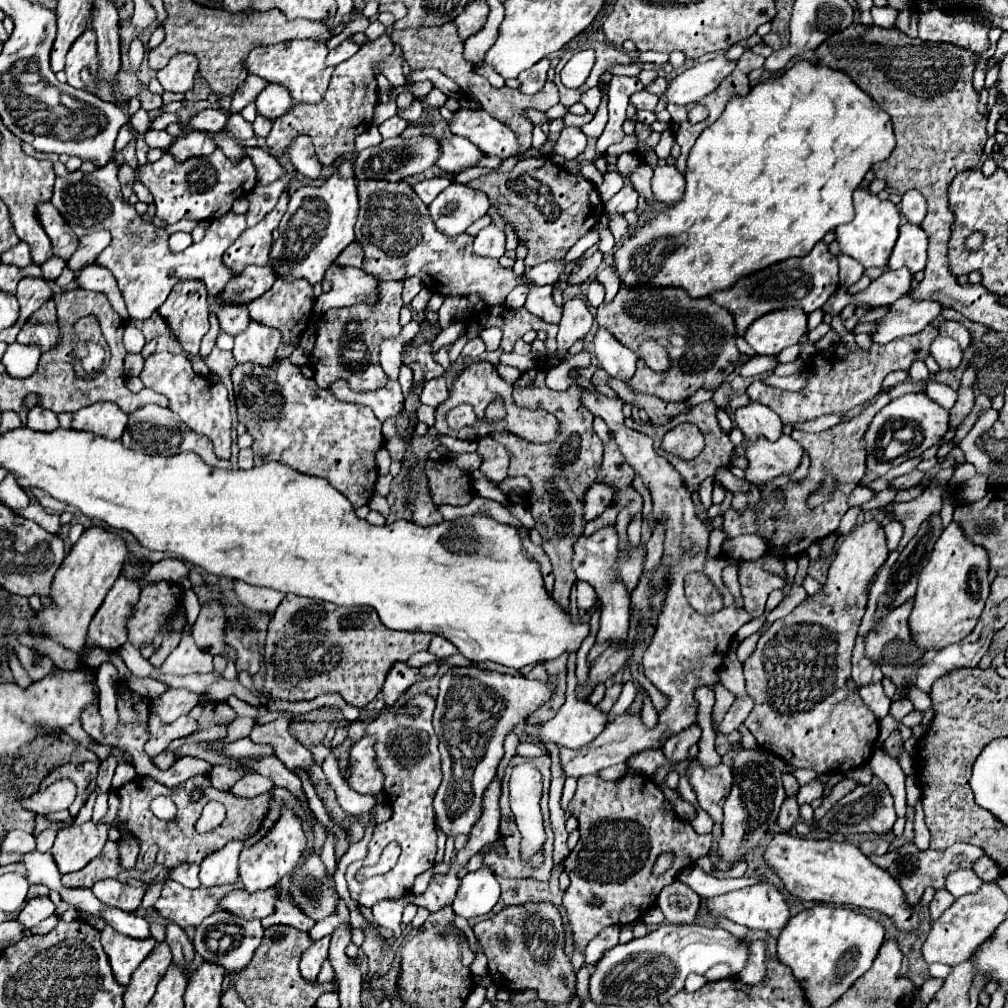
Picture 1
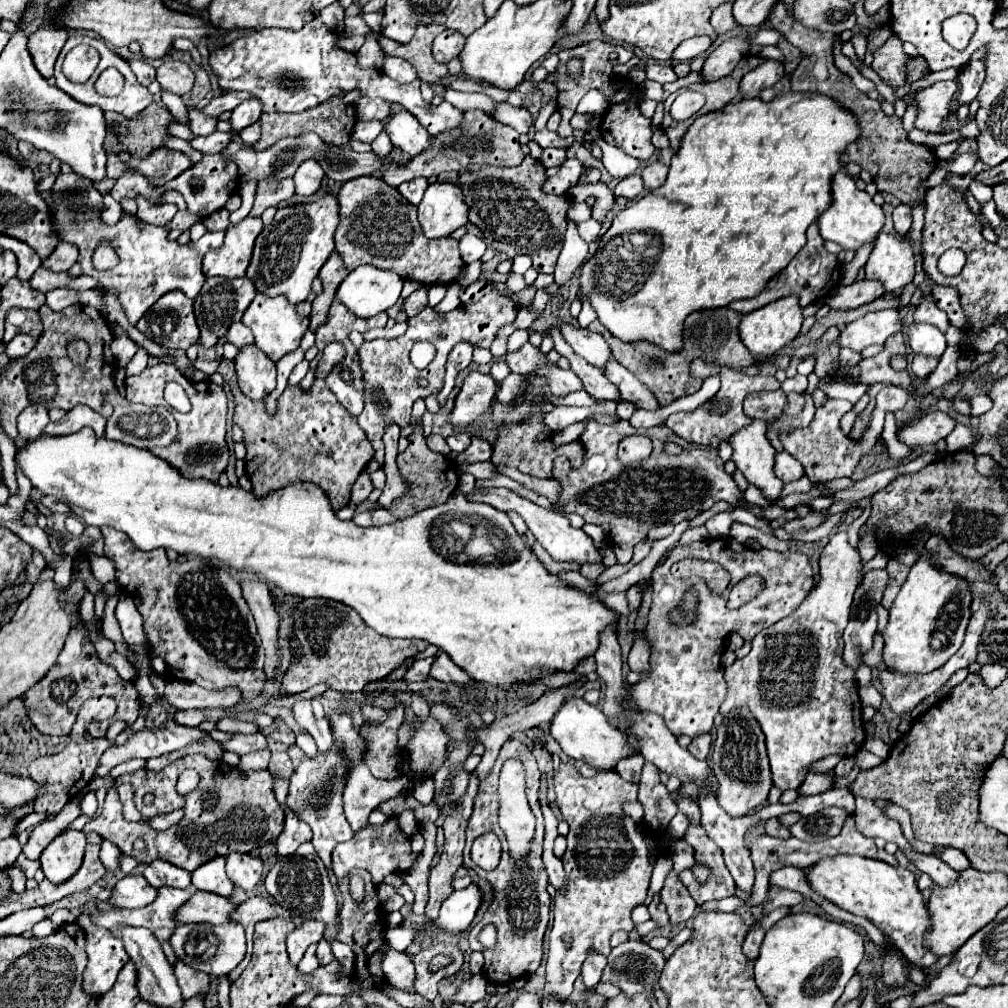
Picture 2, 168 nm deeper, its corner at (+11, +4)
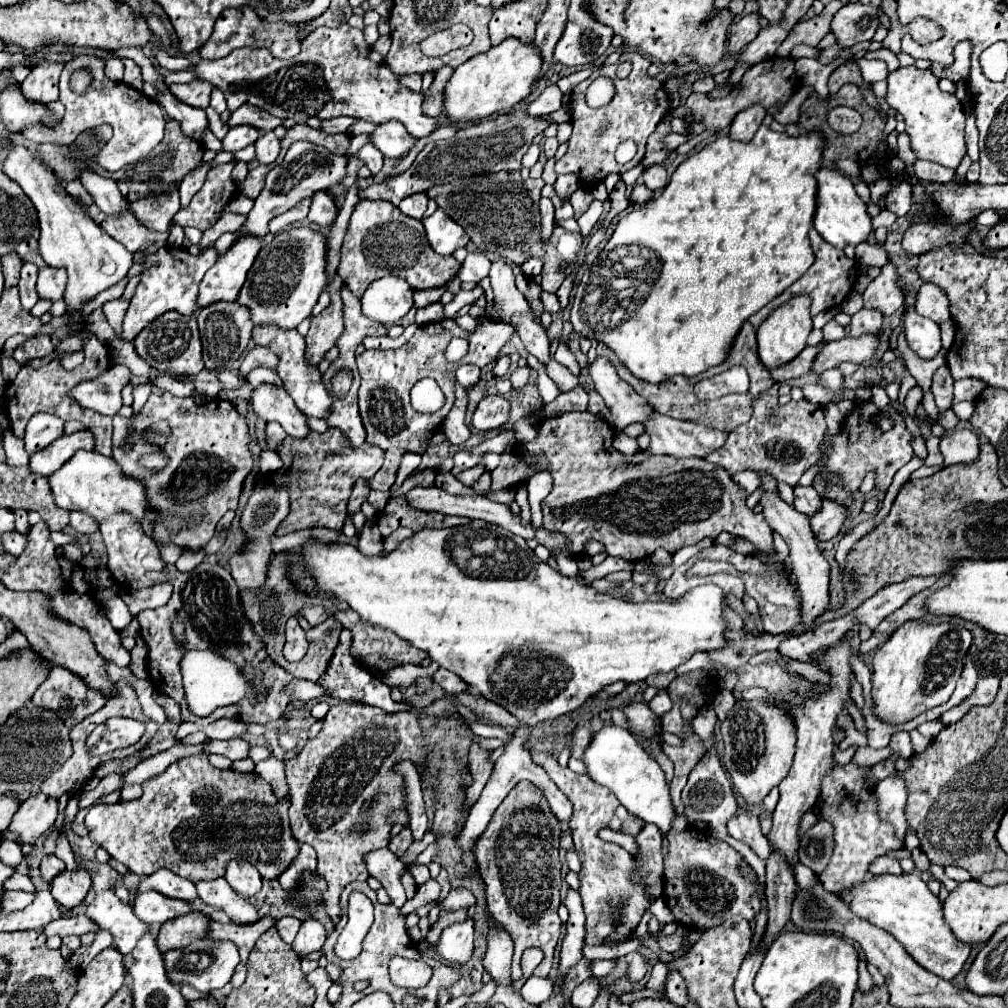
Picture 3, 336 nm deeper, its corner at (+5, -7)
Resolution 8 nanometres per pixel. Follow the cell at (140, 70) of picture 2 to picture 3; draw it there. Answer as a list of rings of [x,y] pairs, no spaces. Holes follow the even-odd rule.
[[[124,59],[124,65],[126,65],[126,71],[124,71],[124,83],[128,83],[130,87],[134,87],[134,89],[142,91],[144,81],[142,81],[140,67],[138,67],[132,59]]]

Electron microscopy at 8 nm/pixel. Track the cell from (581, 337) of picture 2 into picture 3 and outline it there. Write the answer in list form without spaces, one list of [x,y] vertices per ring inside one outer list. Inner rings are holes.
[[[598,355],[592,363],[588,363],[588,373],[594,381],[594,389],[602,395],[604,403],[612,411],[612,417],[608,419],[612,429],[622,431],[622,427],[634,421],[644,423],[646,417],[650,417],[652,407],[648,401],[620,379],[614,365],[606,357]]]

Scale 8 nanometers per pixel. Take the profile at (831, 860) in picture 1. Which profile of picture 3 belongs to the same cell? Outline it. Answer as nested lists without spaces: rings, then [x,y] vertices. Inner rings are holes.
[[[904,873],[900,877],[876,875],[870,881],[856,883],[850,889],[850,897],[852,899],[848,905],[854,915],[894,935],[894,939],[914,957],[914,961],[918,961],[934,975],[950,981],[966,963],[970,945],[958,943],[958,939],[942,919],[942,903],[930,893],[924,879],[916,873]]]

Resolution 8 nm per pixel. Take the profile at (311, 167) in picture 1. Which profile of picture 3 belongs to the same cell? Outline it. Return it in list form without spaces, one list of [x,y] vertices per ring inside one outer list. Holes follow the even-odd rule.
[[[316,191],[312,195],[312,205],[310,205],[308,221],[326,227],[326,225],[330,225],[336,219],[336,215],[338,215],[338,209],[336,209],[332,197],[326,191]]]

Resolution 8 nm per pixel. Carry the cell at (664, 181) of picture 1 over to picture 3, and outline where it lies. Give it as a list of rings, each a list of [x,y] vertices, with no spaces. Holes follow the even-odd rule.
[[[652,165],[652,167],[648,167],[642,177],[644,177],[644,185],[646,185],[648,189],[652,189],[654,193],[660,193],[660,191],[666,187],[666,183],[668,183],[666,169],[664,169],[662,165]]]

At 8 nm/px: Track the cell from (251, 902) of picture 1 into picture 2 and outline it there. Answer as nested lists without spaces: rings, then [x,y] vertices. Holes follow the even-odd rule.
[[[196,892],[180,910],[176,912],[178,924],[220,924],[226,922],[228,916],[236,910],[236,904],[232,904],[228,898],[208,894],[208,892]]]

